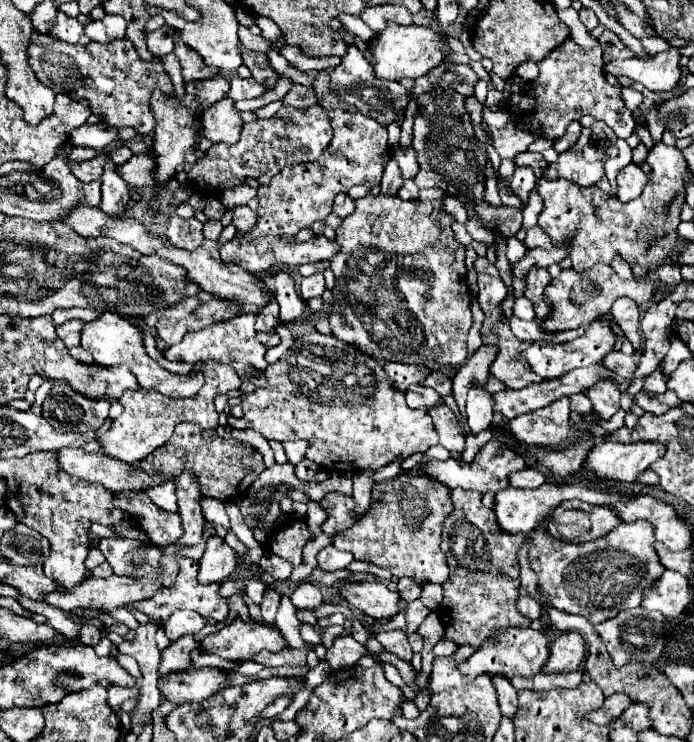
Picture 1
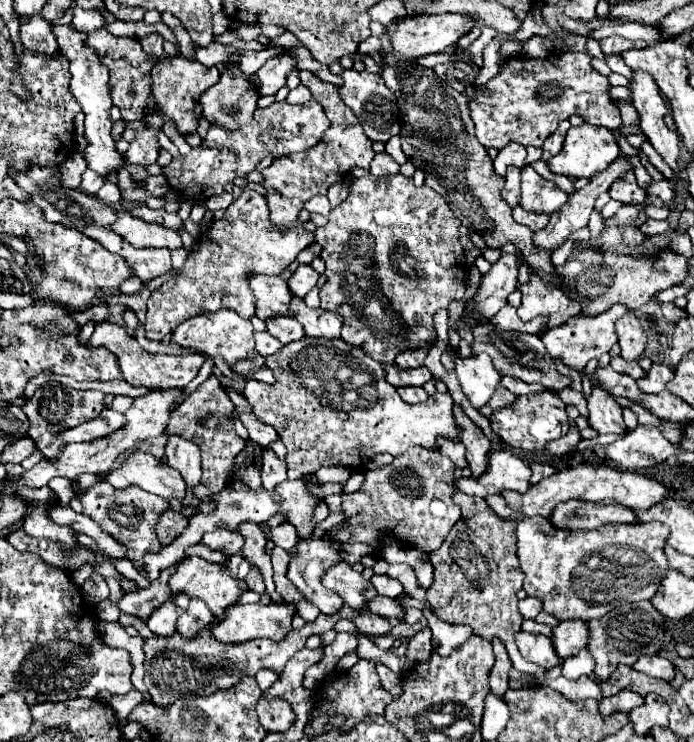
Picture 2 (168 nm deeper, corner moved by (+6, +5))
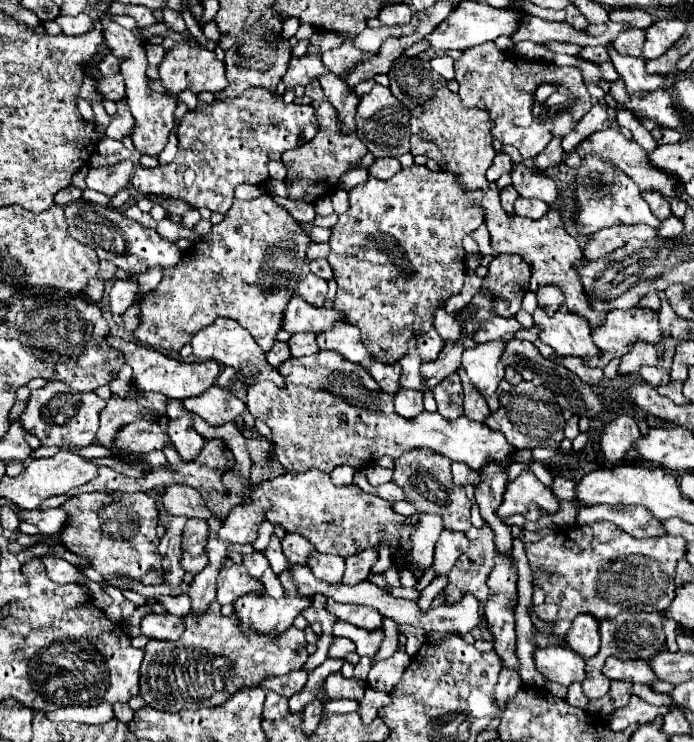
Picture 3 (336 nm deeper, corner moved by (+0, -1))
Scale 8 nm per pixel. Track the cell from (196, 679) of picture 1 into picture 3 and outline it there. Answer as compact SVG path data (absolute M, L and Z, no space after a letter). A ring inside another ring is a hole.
M214 601L210 607L194 617L188 613L184 619L184 635L178 641L156 641L150 639L144 649L144 661L140 669L140 697L146 701L148 707L158 711L182 711L182 709L198 709L198 707L216 707L224 703L230 695L234 695L240 687L258 687L266 677L272 675L286 675L290 671L302 669L302 665L308 659L306 653L306 639L304 631L290 627L282 633L268 633L260 635L254 631L243 631L240 627L240 619L232 613L224 617L220 613L220 603Z

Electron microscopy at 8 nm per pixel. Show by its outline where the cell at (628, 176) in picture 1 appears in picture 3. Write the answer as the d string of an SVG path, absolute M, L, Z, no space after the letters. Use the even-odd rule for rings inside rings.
M578 147L578 155L582 157L582 165L574 169L576 213L572 219L580 235L592 235L598 229L620 223L646 223L654 229L660 227L660 221L650 211L650 205L642 199L640 189L636 187L636 183L632 183L632 179L628 179L618 167L610 165L608 161L598 161L598 157L586 153L582 147Z

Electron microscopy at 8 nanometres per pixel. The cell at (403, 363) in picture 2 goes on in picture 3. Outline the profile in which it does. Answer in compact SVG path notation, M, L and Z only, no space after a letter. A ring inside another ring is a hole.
M430 329L420 335L418 339L418 351L422 361L432 361L438 357L438 353L444 349L444 339L436 333L436 329Z

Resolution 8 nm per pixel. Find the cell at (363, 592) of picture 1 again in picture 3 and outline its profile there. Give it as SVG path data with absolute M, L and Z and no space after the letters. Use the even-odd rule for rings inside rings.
M312 551L308 555L306 565L314 573L316 579L322 579L326 583L340 583L344 575L344 559L336 555L324 555L318 551Z

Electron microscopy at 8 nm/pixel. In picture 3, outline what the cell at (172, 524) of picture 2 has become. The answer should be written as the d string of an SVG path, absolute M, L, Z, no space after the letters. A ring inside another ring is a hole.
M188 519L182 531L182 549L190 555L202 555L208 539L208 523L200 519Z

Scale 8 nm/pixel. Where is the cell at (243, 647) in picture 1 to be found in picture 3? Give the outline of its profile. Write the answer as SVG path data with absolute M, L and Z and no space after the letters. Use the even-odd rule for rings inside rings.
M248 593L236 601L236 615L240 615L240 623L244 629L254 629L258 633L270 631L286 631L292 627L296 615L310 605L308 597L280 597L272 599L262 593Z

